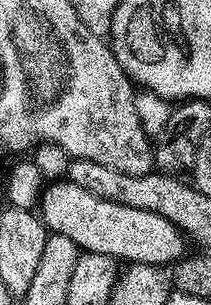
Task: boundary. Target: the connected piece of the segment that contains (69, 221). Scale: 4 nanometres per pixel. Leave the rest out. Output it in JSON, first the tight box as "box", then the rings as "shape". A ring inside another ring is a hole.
{"box":[40,180,188,268],"shape":[[[68,180],[51,181],[43,189],[40,217],[50,234],[68,236],[79,251],[103,254],[126,264],[143,262],[166,268],[183,257],[185,246],[188,246],[182,231],[156,212],[128,208],[128,204],[116,204],[112,200],[100,200],[100,196],[92,196],[92,192]]]}

